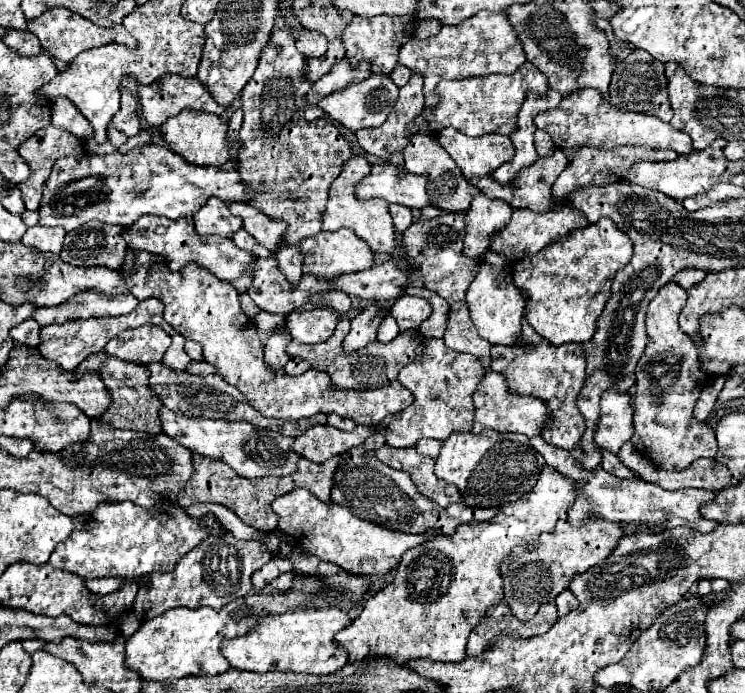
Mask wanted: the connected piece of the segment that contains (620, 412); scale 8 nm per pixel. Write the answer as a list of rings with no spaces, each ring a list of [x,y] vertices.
[[[604,391],[600,399],[600,423],[598,431],[594,435],[594,441],[598,447],[618,453],[620,447],[630,441],[634,435],[634,423],[632,423],[632,403],[628,393],[616,393],[616,391]]]

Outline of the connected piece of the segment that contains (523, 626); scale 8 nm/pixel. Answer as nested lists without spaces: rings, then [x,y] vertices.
[[[544,603],[538,613],[530,619],[530,621],[516,621],[516,629],[508,631],[512,637],[534,637],[534,635],[542,635],[546,633],[554,621],[558,619],[556,615],[556,605],[554,603]]]

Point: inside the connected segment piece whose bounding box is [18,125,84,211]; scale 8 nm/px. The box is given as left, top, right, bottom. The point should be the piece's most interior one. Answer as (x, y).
(40, 151)

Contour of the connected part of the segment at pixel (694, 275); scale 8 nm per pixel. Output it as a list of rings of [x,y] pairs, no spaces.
[[[686,269],[686,271],[680,271],[680,275],[674,277],[672,281],[680,283],[684,289],[692,289],[692,287],[698,285],[704,277],[706,277],[704,271],[698,271],[698,269]]]

